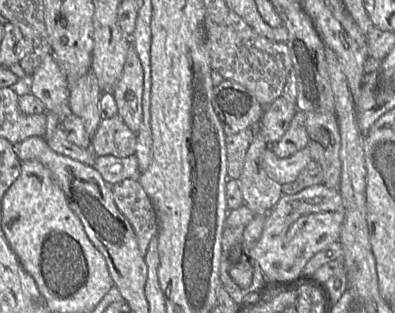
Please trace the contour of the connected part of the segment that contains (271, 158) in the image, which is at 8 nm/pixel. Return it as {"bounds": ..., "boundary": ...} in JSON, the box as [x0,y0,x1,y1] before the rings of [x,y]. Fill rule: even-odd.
{"bounds":[262,146,312,185],"boundary":[[[269,146],[262,155],[266,173],[281,185],[291,183],[312,162],[308,147],[288,158],[279,158]]]}

